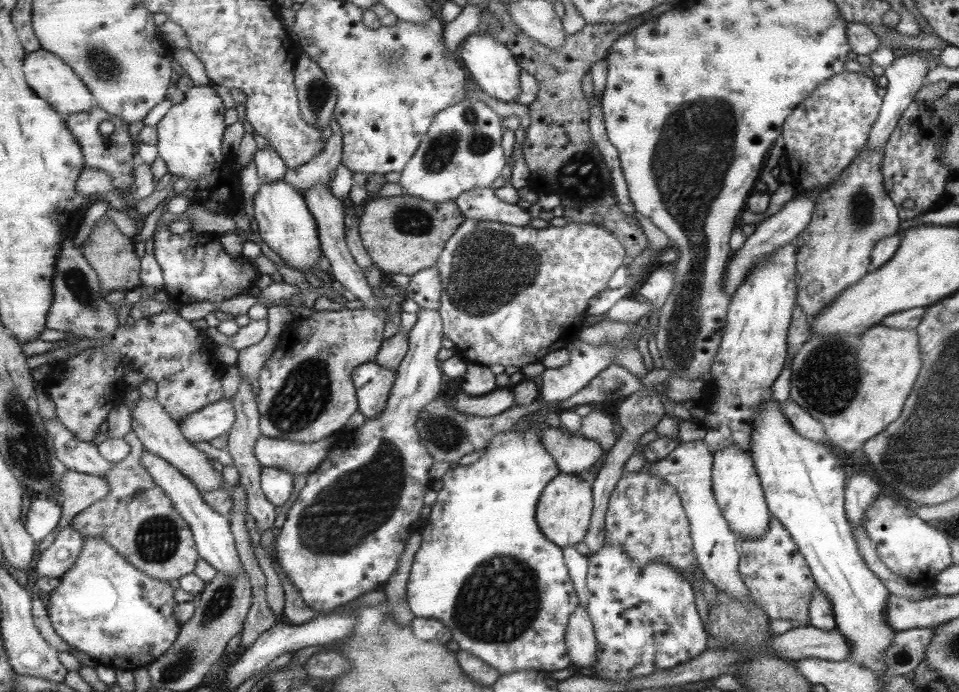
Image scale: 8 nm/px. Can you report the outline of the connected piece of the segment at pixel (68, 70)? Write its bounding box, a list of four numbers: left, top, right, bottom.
[23,48,96,119]

